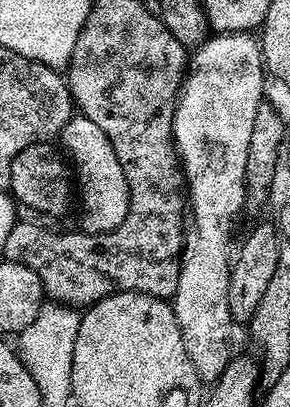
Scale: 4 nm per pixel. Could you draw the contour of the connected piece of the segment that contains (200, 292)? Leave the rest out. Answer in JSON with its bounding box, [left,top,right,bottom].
[173,32,265,386]

